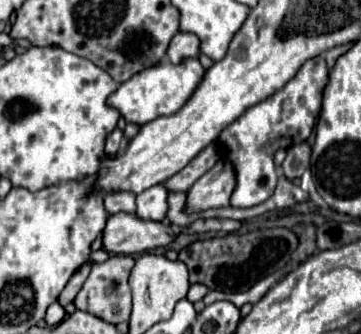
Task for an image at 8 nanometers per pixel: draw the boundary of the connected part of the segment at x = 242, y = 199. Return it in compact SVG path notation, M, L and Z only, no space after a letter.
M321 57L309 59L283 89L273 93L265 101L249 107L219 135L217 145L221 149L225 147L225 159L233 161L237 179L237 187L231 195L233 207L253 207L273 195L277 185L277 169L273 157L279 149L303 143L311 135L315 117L321 111L321 93L327 83L327 73L329 71L325 59L323 59L323 75L321 75Z

